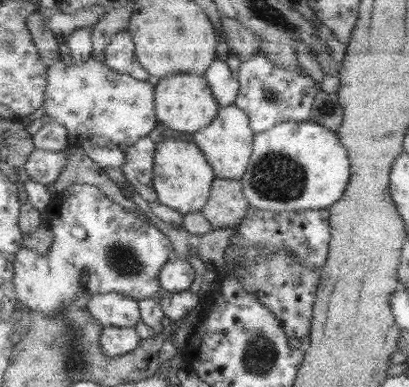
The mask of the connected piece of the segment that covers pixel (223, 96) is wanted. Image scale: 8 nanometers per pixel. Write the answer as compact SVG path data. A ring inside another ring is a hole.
M217 58L209 66L209 70L204 77L208 80L213 95L216 96L221 106L230 106L236 102L237 96L240 93L240 82L231 73L231 66L227 65L225 60Z

